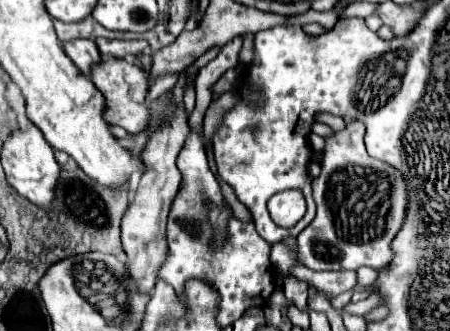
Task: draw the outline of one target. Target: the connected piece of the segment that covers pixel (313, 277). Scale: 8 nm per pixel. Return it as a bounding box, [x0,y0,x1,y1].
[291,263,357,295]

